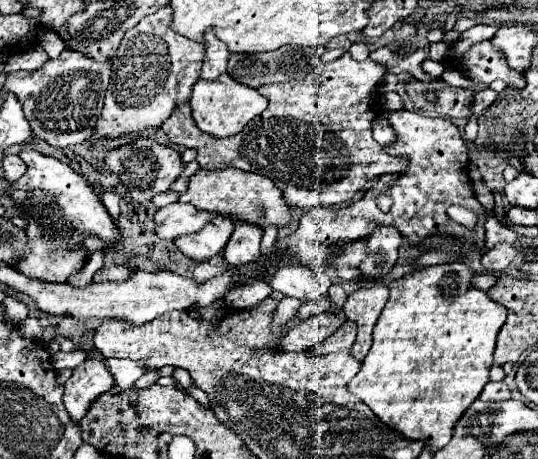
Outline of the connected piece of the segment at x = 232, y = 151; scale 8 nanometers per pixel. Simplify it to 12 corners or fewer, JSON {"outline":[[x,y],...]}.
{"outline":[[349,53],[259,87],[219,139],[161,129],[201,169],[269,177],[291,207],[349,201],[407,159],[371,135],[387,69]]}

